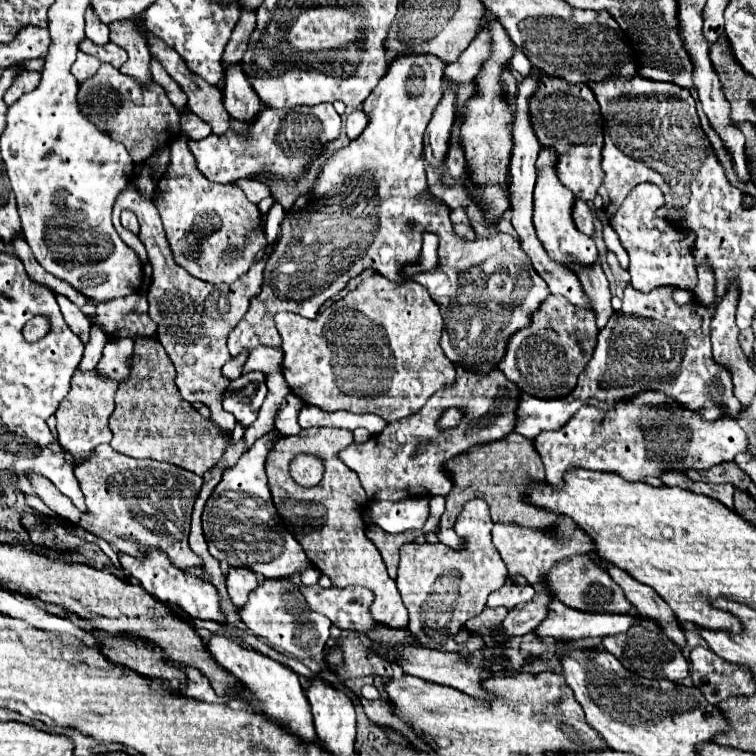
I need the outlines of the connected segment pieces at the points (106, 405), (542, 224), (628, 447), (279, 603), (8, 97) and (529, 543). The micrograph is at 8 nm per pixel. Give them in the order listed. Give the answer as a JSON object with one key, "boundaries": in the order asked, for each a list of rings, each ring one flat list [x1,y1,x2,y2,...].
{"boundaries":[[[76,370,72,378,72,390,60,402,56,410,56,430,58,430,58,444,79,460,84,454,90,454,92,448,98,444,110,443,113,434,108,428,108,418,114,410,114,392,118,384,112,378,98,374,98,370]],[[542,148,536,160,536,170,538,170,538,178,536,178,536,186,534,186,534,228,536,234,540,238,540,242,544,244,544,248,548,250,548,254,552,254,552,258,556,258,556,262,570,266,568,262,568,254,572,254,580,264,592,264,596,260,596,244,590,236,582,234,580,230,576,230,574,218,572,218,572,208,574,208,574,192,568,190,560,178,558,178,558,154,552,148]],[[630,398,614,404,612,410,582,406,560,430,540,432,534,446,544,462,548,484,552,488,562,488,568,466,618,472,618,476,630,482,646,482,648,476,660,478,670,470,706,470,734,460,740,450,746,450,748,438,730,414,710,422,702,412,688,410,678,402,670,406,634,404]],[[282,578,280,582,264,580,252,592,252,598,248,598,246,606,242,606,238,614,242,622,250,628,250,632,262,638,272,648,280,648,298,660,320,656,326,640,330,638,332,622,328,622,328,618,324,618,322,614,308,610,308,606,304,606,304,598,300,598,298,586,290,582,292,578]],[[22,70,18,76,16,76,16,82,8,88,8,92,4,94,4,102,10,106,14,104,22,94,34,90,40,82,40,72,30,72,30,70]],[[558,516,556,524,552,528,544,528,544,530,528,528,528,526,520,526,520,524,494,524,492,542,498,548,502,560,508,568,508,578,522,576,528,580,530,586,542,584,546,574,558,560,594,550,592,538,580,526,576,526,576,522,568,516]]]}

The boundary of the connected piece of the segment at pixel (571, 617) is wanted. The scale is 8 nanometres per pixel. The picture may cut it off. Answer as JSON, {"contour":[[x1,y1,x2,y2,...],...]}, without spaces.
{"contour":[[552,602,552,614,548,614,546,622,536,628,540,638,562,640,580,640,580,638,596,638,610,634,624,634,642,618,638,614,608,614,608,612,580,612,568,608,566,604]]}

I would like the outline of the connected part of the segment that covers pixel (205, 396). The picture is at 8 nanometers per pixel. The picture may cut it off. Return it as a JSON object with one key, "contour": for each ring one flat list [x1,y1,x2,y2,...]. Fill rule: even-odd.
{"contour":[[134,186,124,190,124,194,120,194,120,198,116,200,112,212,112,223,116,232,120,234,120,238,124,242,128,242,128,246,136,252,142,266,146,264,146,250,148,250,148,262,152,266,152,284,148,288,148,304,150,304,148,314,158,324,158,342,164,346,168,358,172,360,172,364,176,368,176,386,180,388,182,398,188,402,208,404,212,410,210,418,216,420,222,430,232,430,236,424,234,416,230,416,230,418,218,416,224,412,222,398,230,384,230,380,222,374,222,366,230,360,226,340,228,340,230,330,246,314,250,300,260,294,260,286,264,282,264,264,270,258,270,254,274,252,278,240,268,244,264,258,254,262,252,270,248,270,248,274,244,274,244,278,238,278,234,284,226,284,226,282,210,284,210,282,192,278,190,274,184,272,182,266,178,266,174,262,156,206,152,204,152,200,136,194],[125,209,132,210,138,216,138,222,140,222,138,236,140,238,122,226,120,214]]}

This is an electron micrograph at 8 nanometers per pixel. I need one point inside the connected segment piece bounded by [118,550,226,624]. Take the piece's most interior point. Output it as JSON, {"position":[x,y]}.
{"position":[198,598]}

